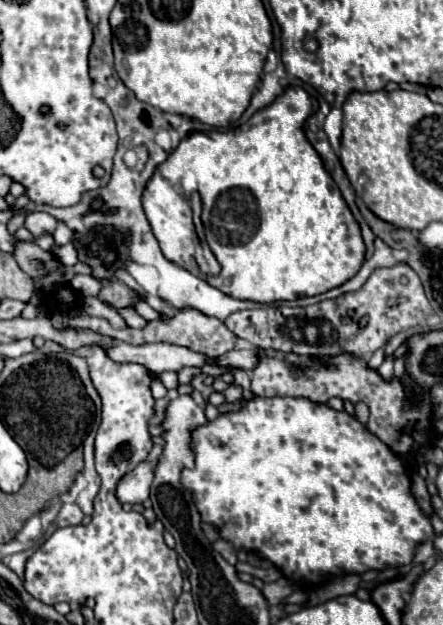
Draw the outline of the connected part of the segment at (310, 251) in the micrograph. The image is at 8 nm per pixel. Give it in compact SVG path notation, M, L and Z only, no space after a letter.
M287 88L283 96L255 112L243 126L225 129L225 132L211 130L185 136L167 160L155 168L143 192L143 208L165 258L195 276L205 276L193 258L193 220L189 205L191 194L199 190L207 244L221 264L221 274L213 278L211 284L221 292L239 300L271 304L323 294L353 278L365 260L365 244L359 224L337 184L323 168L321 156L303 132L303 122L318 107L318 100L313 100L303 88Z

